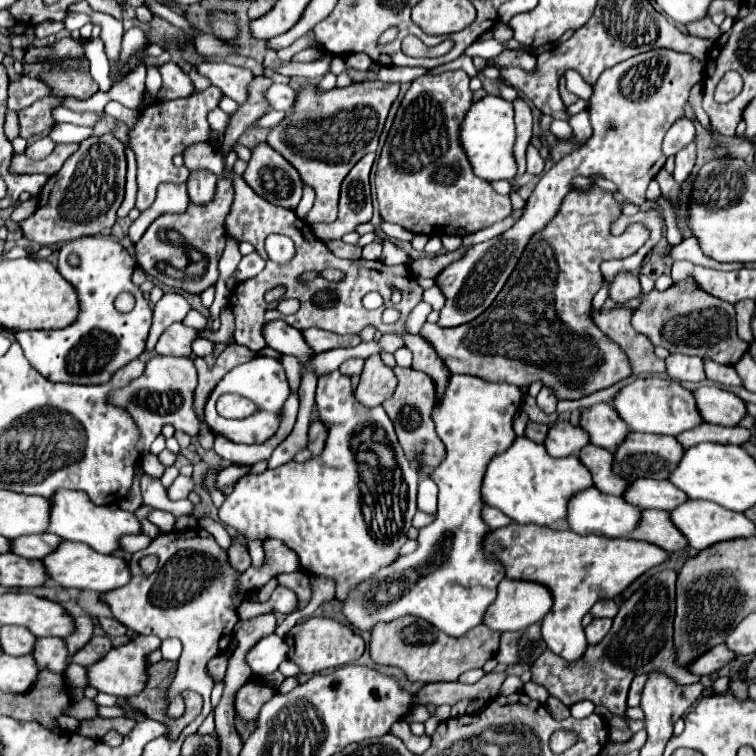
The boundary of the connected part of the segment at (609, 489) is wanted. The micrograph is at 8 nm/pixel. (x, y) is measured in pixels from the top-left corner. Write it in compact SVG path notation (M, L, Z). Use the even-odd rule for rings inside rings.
M588 444L578 452L578 456L580 456L580 462L592 474L594 488L600 488L604 494L622 496L622 492L626 490L630 482L612 472L612 452L610 450Z

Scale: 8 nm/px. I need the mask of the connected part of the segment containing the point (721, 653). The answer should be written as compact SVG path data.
M718 644L712 650L708 650L708 654L702 654L702 658L696 658L696 662L692 662L692 666L688 670L698 676L714 674L714 672L722 670L724 666L728 666L732 658L734 658L732 650L728 650L724 644Z

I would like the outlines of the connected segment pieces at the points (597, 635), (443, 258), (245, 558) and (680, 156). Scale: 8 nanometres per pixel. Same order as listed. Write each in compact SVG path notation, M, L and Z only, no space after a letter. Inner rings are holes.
M594 618L594 620L584 628L588 644L598 644L598 642L608 634L610 626L612 626L612 620L610 620L610 618Z
M460 248L456 252L442 252L438 256L420 256L410 264L412 276L420 278L436 278L448 264L460 260L466 254L466 248Z
M238 542L232 544L232 548L230 548L230 552L228 552L228 558L230 558L230 562L232 562L232 568L238 573L242 573L250 568L250 554L248 554L248 550L246 550L244 546L240 546Z
M688 144L686 148L682 148L676 156L676 170L674 170L674 178L676 182L684 182L690 178L690 172L694 168L696 162L696 144Z

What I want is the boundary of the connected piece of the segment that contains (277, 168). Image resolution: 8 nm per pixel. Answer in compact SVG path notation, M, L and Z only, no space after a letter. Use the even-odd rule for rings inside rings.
M256 144L244 170L246 184L274 206L296 210L302 198L302 180L298 170L268 144Z

